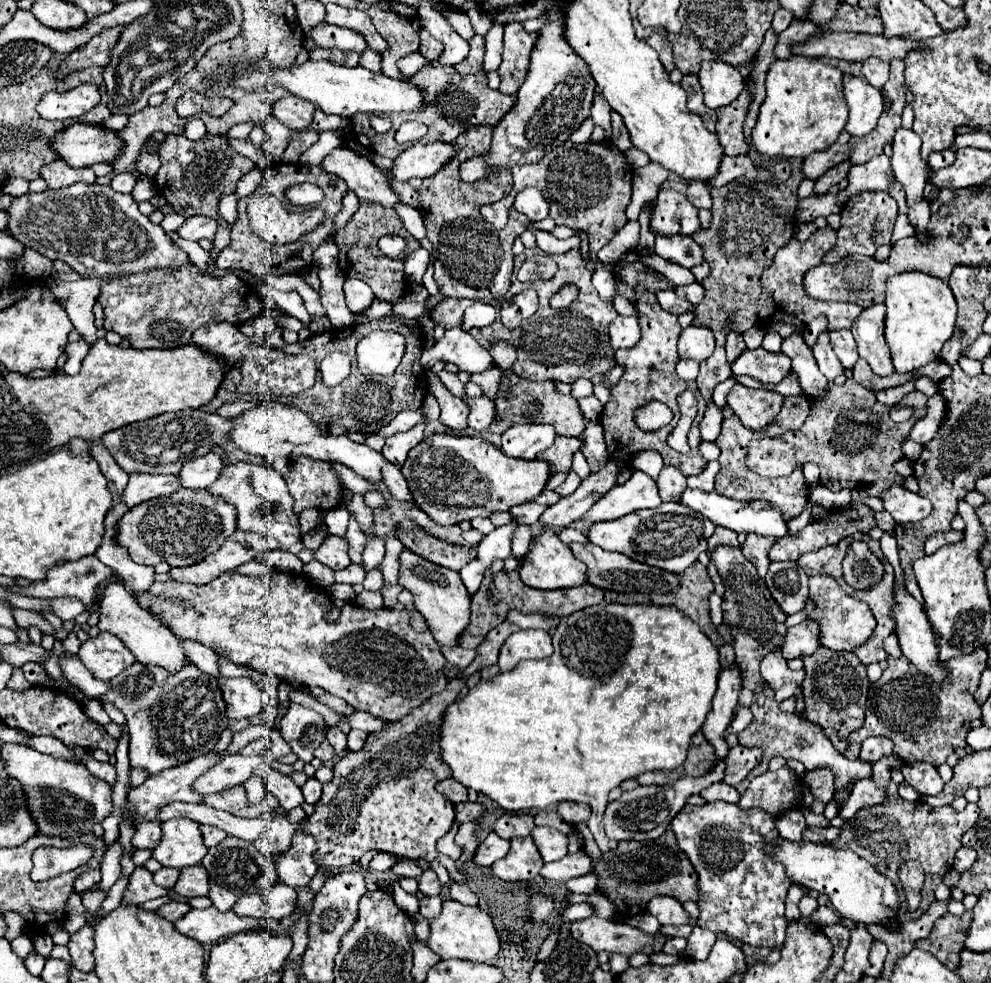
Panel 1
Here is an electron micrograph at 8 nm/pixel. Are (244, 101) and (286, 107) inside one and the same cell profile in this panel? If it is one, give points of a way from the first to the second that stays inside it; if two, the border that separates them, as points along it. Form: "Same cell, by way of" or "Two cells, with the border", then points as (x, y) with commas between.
Two cells, with the border (272, 113), (275, 102), (289, 95)

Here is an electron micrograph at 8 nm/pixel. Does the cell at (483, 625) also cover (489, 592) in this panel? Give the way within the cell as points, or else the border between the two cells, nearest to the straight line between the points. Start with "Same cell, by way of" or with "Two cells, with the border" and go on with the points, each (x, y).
Same cell, by way of (489, 609)

